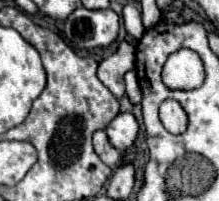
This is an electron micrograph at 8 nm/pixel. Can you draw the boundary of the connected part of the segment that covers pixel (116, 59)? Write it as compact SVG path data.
M121 42L117 52L113 52L109 58L105 58L99 64L99 80L113 92L113 96L125 94L125 82L123 74L135 66L135 48L129 42Z

